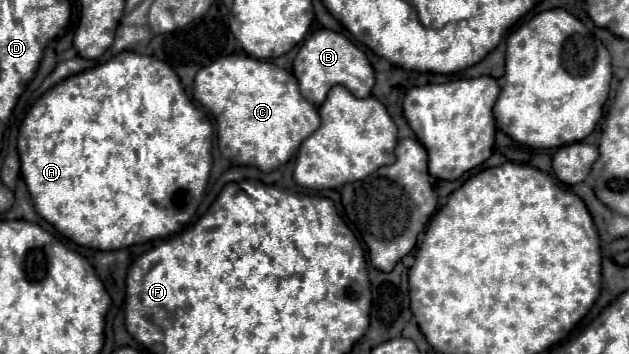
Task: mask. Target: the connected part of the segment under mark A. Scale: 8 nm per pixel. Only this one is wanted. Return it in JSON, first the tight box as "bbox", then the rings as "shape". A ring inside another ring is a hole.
{"bbox":[18,51,212,251],"shape":[[[122,51],[104,65],[54,85],[26,114],[18,133],[22,177],[36,211],[78,245],[114,251],[178,233],[196,213],[212,165],[212,123],[186,99],[172,67],[156,57]]]}

